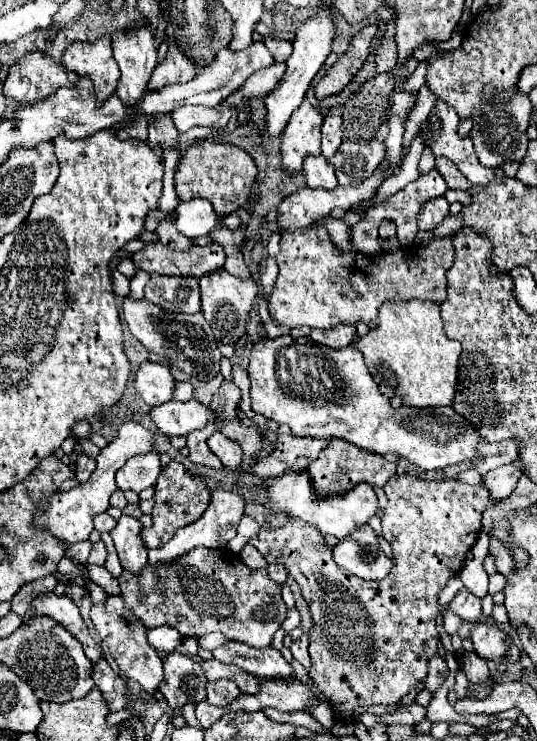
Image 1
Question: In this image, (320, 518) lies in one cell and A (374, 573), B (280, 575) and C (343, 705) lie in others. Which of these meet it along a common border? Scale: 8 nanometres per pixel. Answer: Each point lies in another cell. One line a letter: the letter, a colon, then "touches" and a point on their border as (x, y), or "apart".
A: touches (354, 532)
B: apart
C: touches (336, 494)

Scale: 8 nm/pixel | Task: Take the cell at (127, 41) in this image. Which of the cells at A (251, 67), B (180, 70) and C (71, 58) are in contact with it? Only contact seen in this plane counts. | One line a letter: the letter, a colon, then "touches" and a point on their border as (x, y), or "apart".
A: touches (142, 99)
B: touches (151, 76)
C: touches (116, 63)

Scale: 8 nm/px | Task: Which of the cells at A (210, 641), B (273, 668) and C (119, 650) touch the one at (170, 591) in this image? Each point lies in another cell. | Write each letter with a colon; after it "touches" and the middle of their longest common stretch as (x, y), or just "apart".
A: touches (216, 631)
B: touches (249, 645)
C: touches (132, 612)

